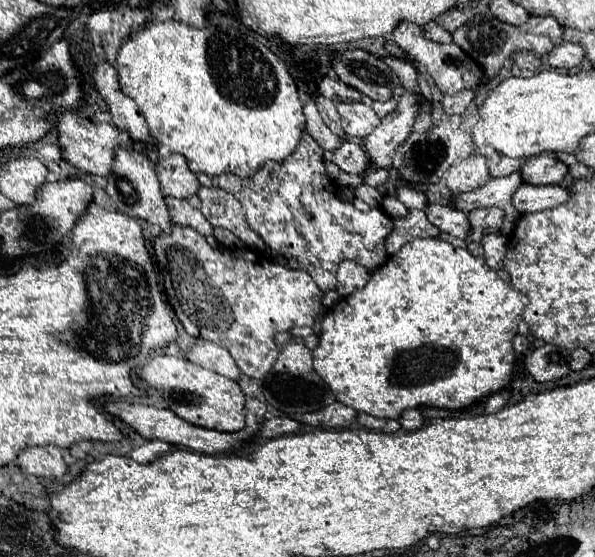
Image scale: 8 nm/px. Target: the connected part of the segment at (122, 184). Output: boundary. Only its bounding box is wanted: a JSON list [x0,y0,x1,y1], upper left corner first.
[107,148,171,226]

